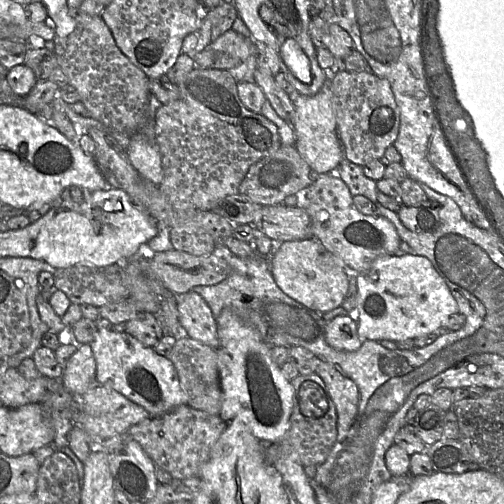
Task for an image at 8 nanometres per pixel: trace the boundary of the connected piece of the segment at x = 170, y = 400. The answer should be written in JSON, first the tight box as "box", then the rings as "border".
{"box":[91,328,187,417],"border":[[[98,328],[91,342],[96,362],[97,383],[108,386],[134,403],[142,406],[151,417],[162,416],[178,406],[187,404],[174,364],[152,347],[142,344],[127,332]]]}

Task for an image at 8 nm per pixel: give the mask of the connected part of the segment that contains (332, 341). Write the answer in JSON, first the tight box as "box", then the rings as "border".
{"box":[325,315,363,352],"border":[[[340,315],[325,326],[325,340],[333,348],[346,352],[357,351],[363,342],[358,335],[355,316]]]}

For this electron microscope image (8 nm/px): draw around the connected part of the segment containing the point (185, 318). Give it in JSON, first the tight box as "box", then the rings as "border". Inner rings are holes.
{"box":[176,290,218,349],"border":[[[191,290],[177,295],[176,303],[183,334],[218,349],[216,320],[206,301]]]}

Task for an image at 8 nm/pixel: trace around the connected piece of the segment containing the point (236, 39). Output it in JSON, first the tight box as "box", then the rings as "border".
{"box":[193,29,257,70],"border":[[[230,29],[202,50],[196,51],[193,60],[197,68],[229,70],[257,54],[256,42],[252,38]]]}

